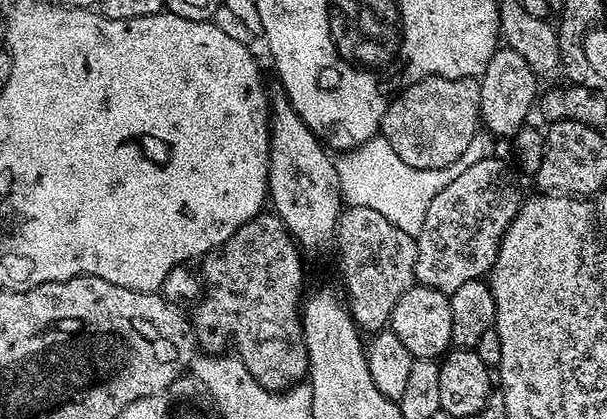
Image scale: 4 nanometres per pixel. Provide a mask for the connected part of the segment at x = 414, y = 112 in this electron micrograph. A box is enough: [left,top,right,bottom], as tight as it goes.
[380,76,480,168]

